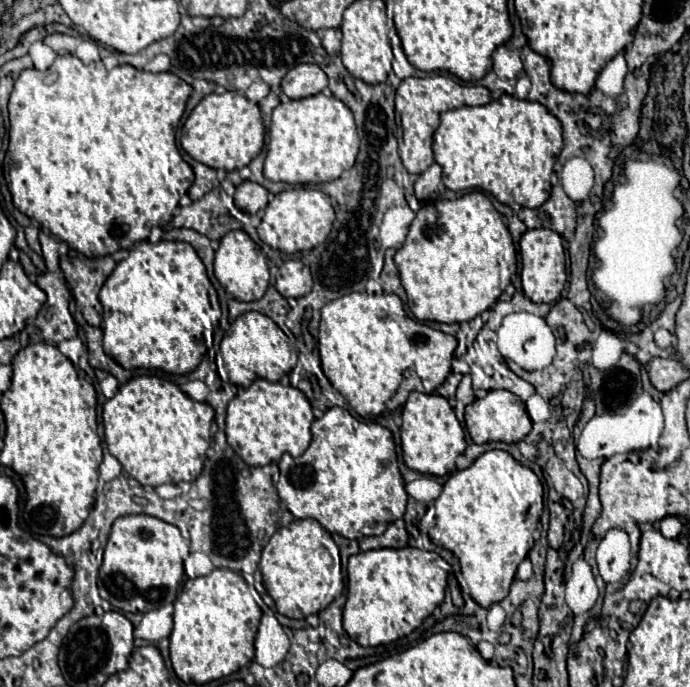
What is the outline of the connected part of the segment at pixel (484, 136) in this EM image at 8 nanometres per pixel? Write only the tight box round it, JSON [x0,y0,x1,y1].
[434,94,562,208]

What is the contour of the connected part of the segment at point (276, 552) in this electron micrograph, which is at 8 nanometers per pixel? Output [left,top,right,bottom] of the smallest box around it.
[260,518,344,618]

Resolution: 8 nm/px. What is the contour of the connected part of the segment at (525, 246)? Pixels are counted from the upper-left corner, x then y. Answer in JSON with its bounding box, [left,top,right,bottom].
[520,228,566,302]

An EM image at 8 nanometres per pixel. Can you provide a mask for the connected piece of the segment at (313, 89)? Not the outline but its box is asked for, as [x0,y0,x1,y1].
[282,64,328,100]

